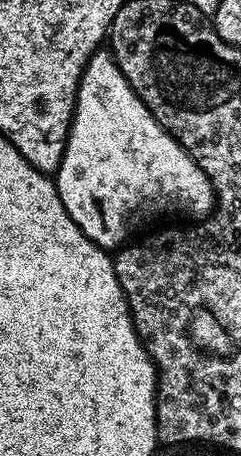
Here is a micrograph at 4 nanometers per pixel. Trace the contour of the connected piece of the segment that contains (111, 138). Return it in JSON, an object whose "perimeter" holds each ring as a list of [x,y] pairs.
{"perimeter":[[[108,50],[94,52],[81,75],[77,87],[77,105],[73,108],[73,124],[65,143],[65,153],[55,173],[57,193],[71,218],[91,242],[106,250],[116,250],[130,239],[129,228],[156,216],[173,216],[182,212],[189,218],[204,218],[215,207],[213,187],[203,170],[179,146],[179,142],[143,106],[131,90],[123,70]]]}

